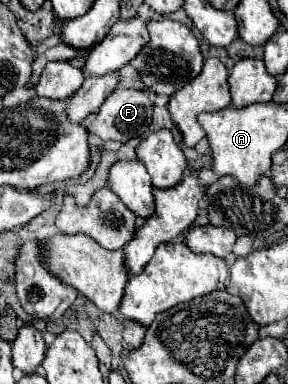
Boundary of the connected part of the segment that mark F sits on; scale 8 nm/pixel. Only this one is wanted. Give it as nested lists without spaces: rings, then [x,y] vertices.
[[[116,88],[104,104],[98,108],[98,112],[88,114],[80,124],[88,130],[90,136],[100,138],[100,140],[118,140],[118,142],[128,142],[130,138],[142,136],[152,118],[152,100],[148,92],[136,90],[136,88]]]

